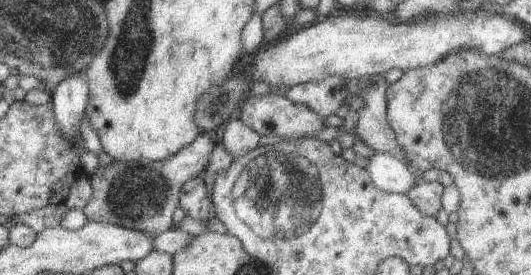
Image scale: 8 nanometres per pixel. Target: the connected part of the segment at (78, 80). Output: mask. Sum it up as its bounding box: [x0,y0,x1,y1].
[51,71,89,144]

